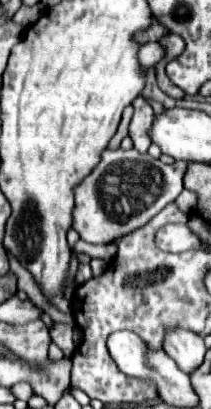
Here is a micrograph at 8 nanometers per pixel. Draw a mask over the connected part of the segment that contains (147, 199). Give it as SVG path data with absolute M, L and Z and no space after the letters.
M134 148L104 150L100 164L74 188L74 230L84 242L108 244L116 236L142 228L182 192L184 170L186 162L162 164L160 160L140 154Z

